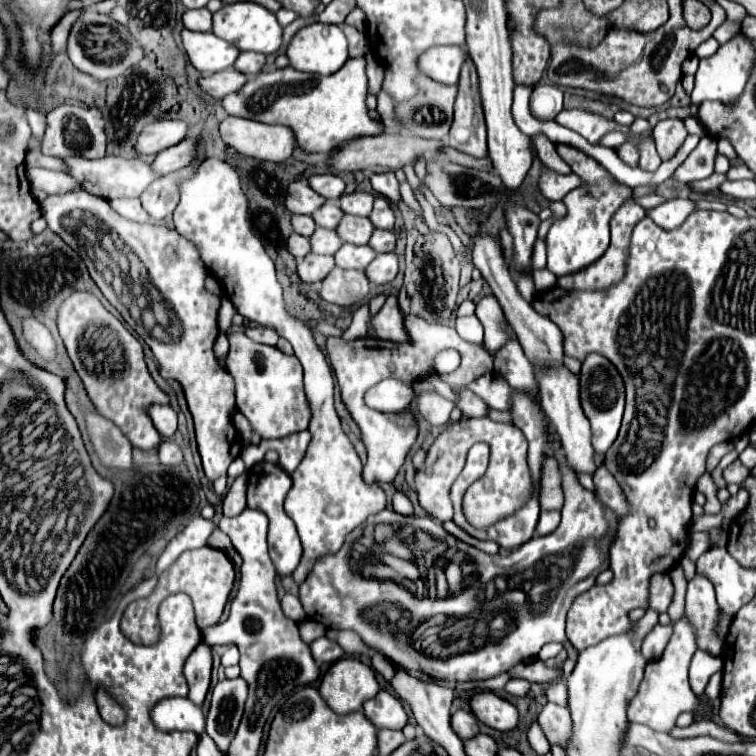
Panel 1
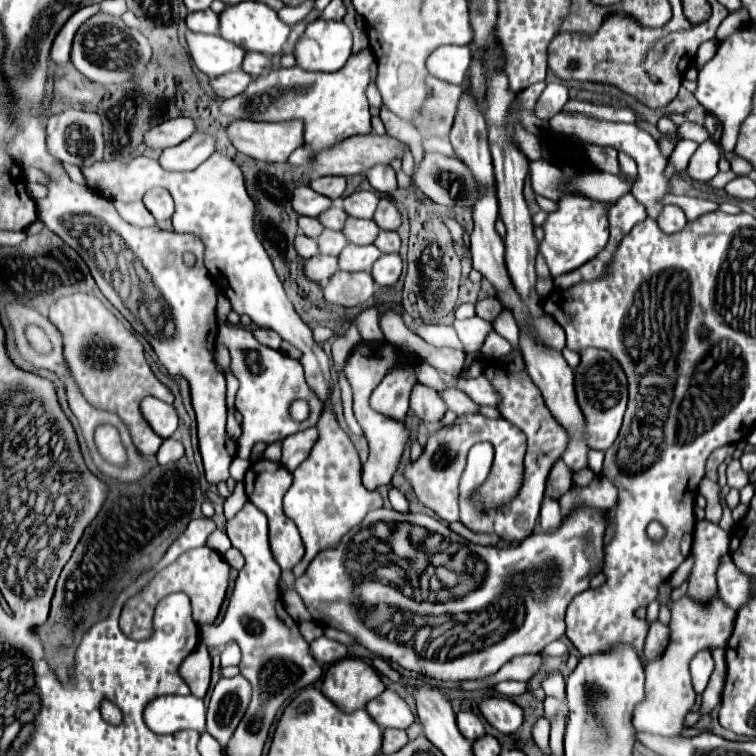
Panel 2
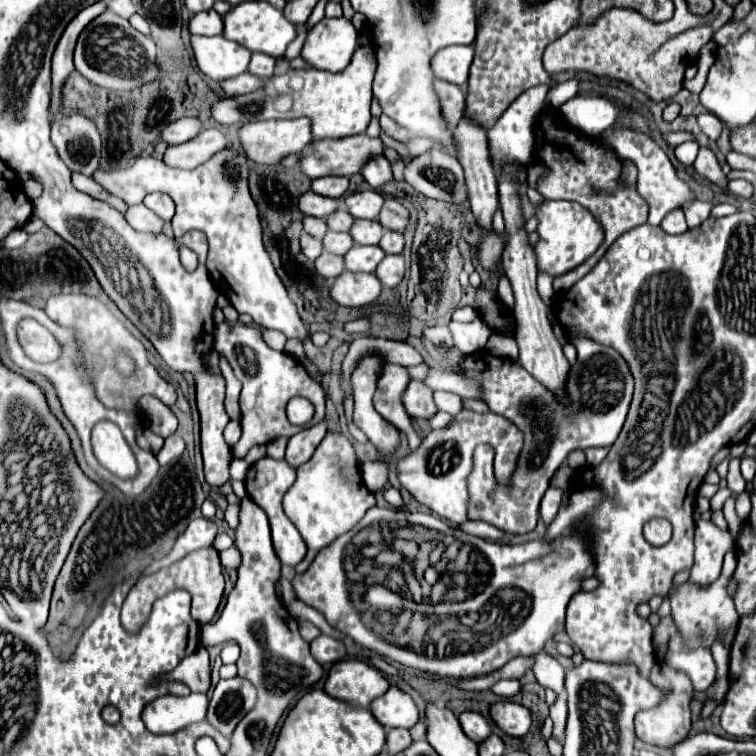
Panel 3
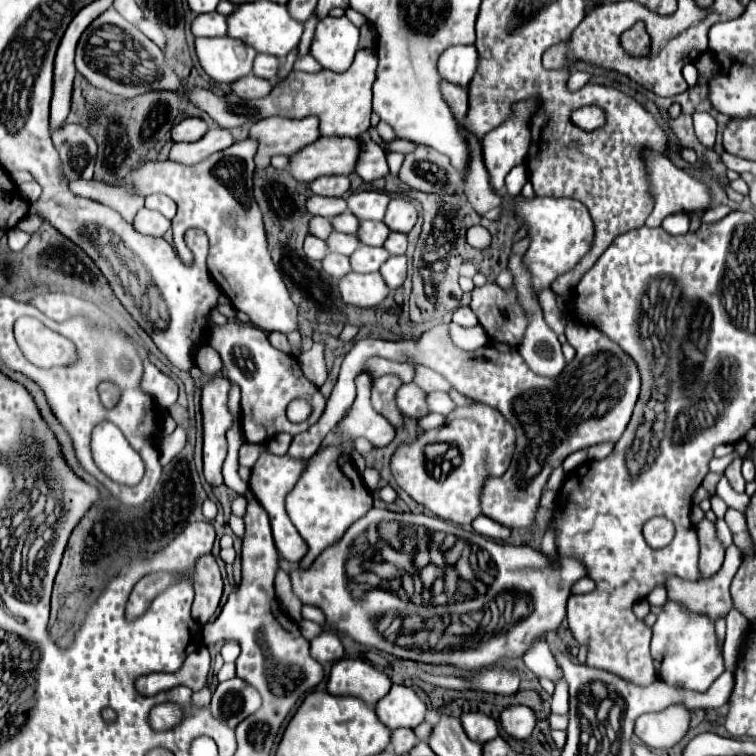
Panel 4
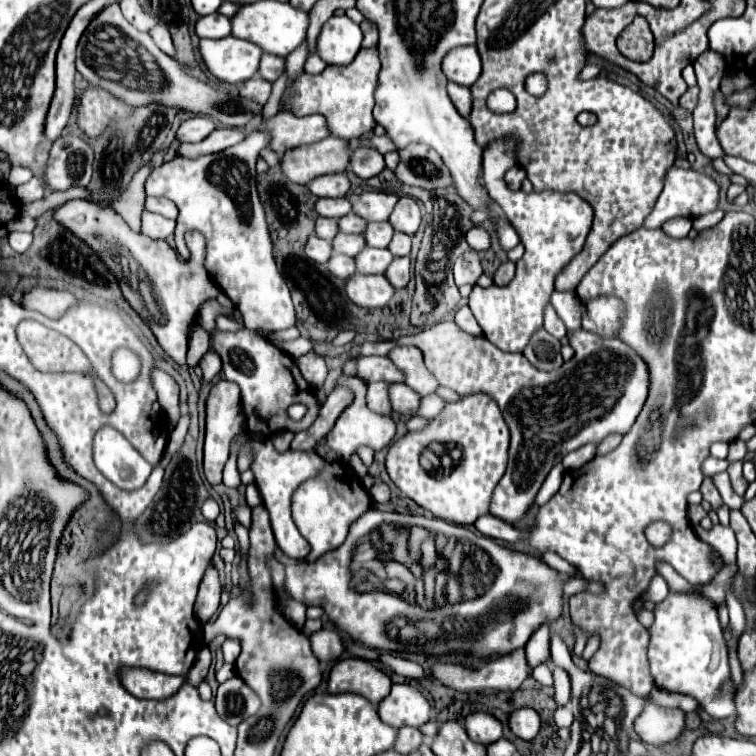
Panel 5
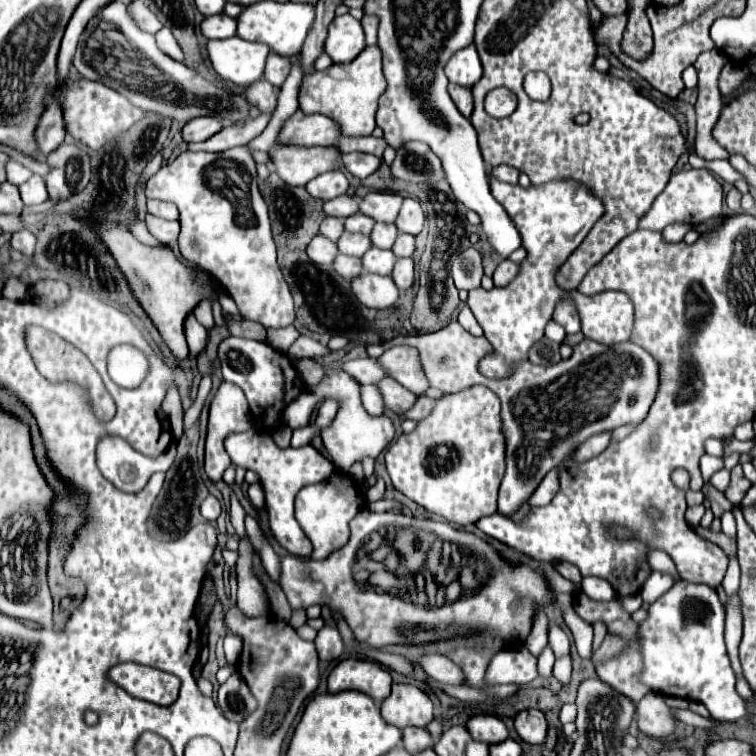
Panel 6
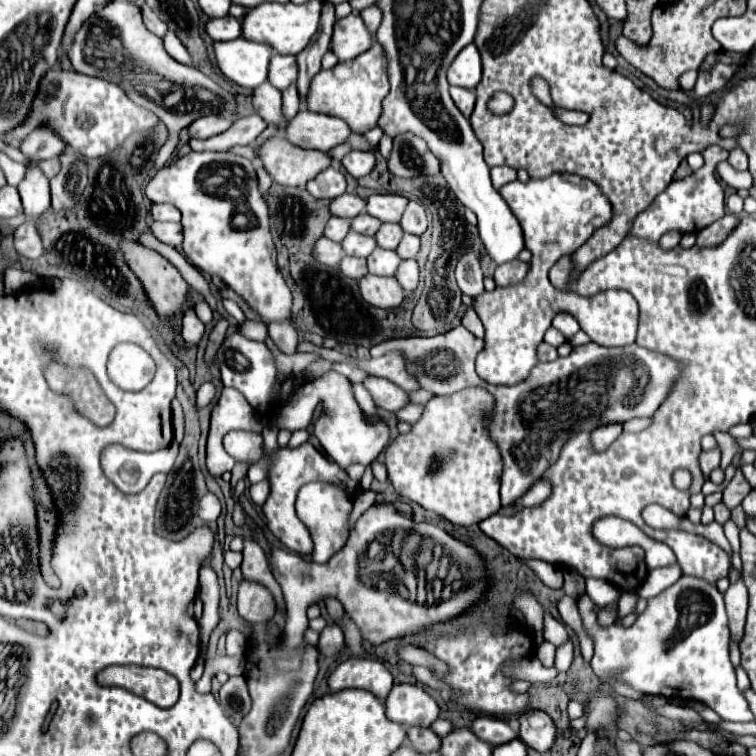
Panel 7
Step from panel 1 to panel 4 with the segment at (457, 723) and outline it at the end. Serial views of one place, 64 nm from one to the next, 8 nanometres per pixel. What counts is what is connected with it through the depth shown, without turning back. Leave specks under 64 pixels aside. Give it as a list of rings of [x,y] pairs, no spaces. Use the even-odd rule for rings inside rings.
[[[482,712],[462,714],[460,720],[462,720],[462,726],[464,726],[468,738],[478,742],[478,744],[484,744],[484,742],[498,736],[498,724],[490,716],[486,716]]]

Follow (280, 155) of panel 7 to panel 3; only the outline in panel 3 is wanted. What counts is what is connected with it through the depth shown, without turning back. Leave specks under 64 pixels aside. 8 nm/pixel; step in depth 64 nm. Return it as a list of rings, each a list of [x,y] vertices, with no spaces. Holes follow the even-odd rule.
[[[366,134],[320,140],[300,158],[300,170],[308,178],[320,176],[352,176],[358,174],[372,156],[384,156],[384,142]]]

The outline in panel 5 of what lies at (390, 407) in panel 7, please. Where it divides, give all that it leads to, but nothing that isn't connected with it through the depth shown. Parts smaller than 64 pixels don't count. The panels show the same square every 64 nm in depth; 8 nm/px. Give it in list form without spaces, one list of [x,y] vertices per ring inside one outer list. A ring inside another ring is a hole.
[[[392,384],[390,386],[390,400],[392,400],[392,408],[398,414],[406,414],[406,416],[414,416],[418,406],[420,406],[420,394],[414,392],[410,386],[406,384]]]

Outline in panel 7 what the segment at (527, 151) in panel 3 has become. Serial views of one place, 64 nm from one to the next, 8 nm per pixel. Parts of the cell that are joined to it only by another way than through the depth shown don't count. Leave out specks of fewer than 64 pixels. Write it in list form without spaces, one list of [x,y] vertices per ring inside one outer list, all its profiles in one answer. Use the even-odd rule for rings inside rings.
[[[552,174],[546,180],[526,184],[510,182],[498,192],[518,218],[524,232],[524,244],[532,252],[532,258],[528,262],[528,274],[520,284],[506,288],[496,286],[492,292],[482,292],[472,298],[474,310],[486,330],[486,346],[476,360],[478,376],[490,384],[516,384],[518,380],[524,380],[536,366],[536,348],[558,312],[576,316],[580,328],[600,346],[632,344],[638,328],[638,304],[627,291],[607,290],[587,298],[562,294],[552,288],[548,280],[548,272],[558,258],[576,252],[596,228],[608,224],[612,216],[608,198],[592,182],[574,174]]]

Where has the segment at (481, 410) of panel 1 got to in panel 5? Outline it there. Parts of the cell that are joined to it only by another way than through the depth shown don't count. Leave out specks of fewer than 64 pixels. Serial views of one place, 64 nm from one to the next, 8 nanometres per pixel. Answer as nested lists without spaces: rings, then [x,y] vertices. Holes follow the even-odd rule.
[[[428,394],[426,398],[422,398],[420,402],[420,408],[418,408],[418,414],[420,416],[428,416],[428,418],[434,418],[438,416],[446,406],[446,400],[438,394]]]

